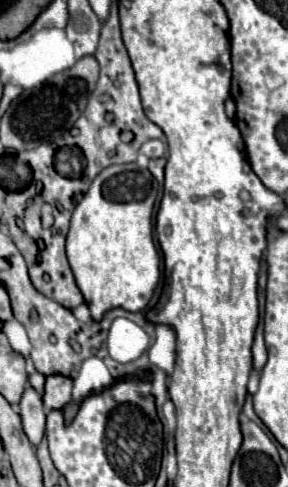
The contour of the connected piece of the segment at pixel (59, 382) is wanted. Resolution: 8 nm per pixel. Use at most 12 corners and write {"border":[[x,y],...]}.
{"border":[[51,375],[45,381],[45,409],[71,401],[73,379]]}

